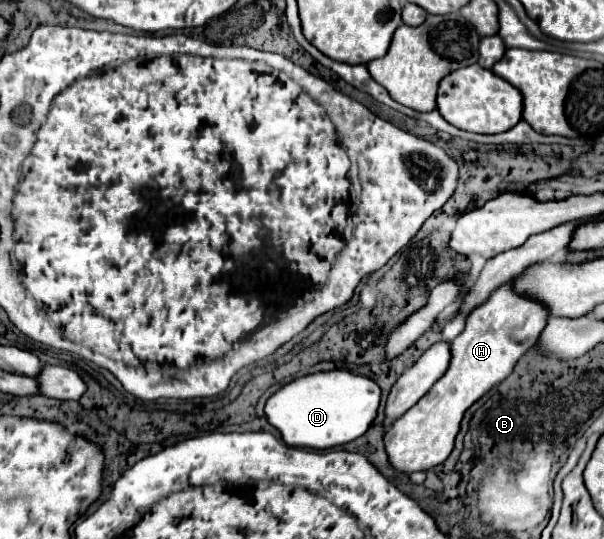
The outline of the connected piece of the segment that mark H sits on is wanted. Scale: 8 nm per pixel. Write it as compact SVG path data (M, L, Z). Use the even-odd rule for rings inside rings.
M512 283L498 287L484 305L476 307L466 317L464 331L452 341L452 359L450 359L450 367L444 373L444 377L440 377L440 381L436 381L434 387L412 409L408 409L402 417L398 417L386 431L384 445L388 451L390 463L398 471L404 471L404 473L432 469L432 467L440 465L454 449L454 439L458 435L460 421L462 421L466 409L512 373L518 359L538 341L540 333L544 331L544 325L548 323L548 317L550 317L550 313L548 313L548 309L544 309L544 305L540 305L540 301L528 301L528 297L520 297L520 293L516 293Z

